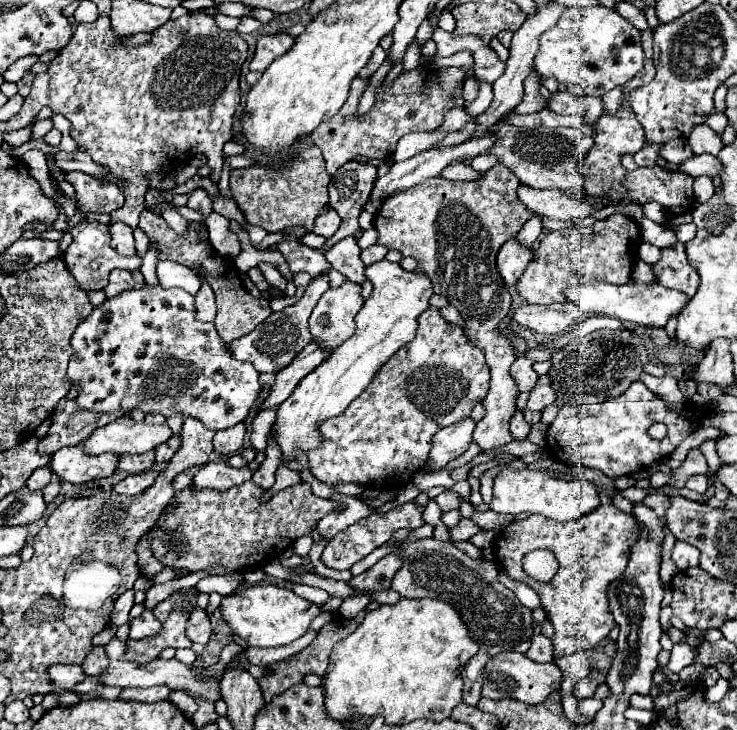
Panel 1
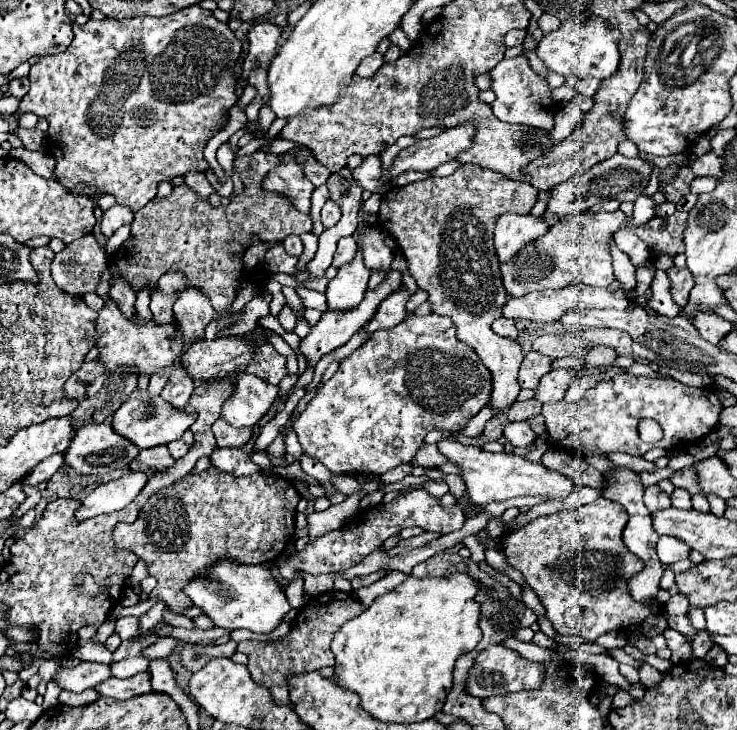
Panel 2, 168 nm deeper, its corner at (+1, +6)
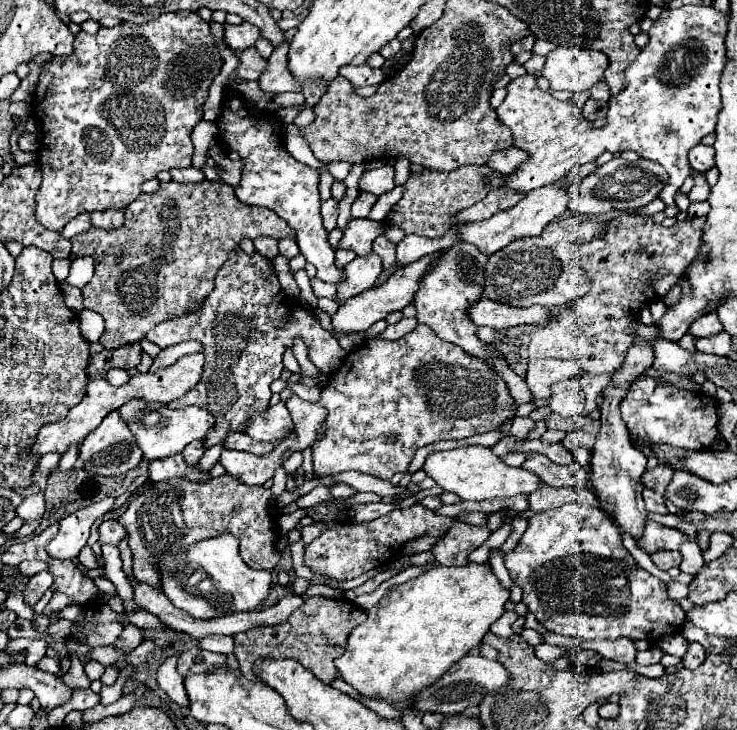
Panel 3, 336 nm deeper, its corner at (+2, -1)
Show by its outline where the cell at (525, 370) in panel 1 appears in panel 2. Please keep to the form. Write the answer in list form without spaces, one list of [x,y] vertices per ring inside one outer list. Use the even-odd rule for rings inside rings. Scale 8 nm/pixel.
[[[530,350],[524,360],[522,360],[522,366],[520,366],[520,386],[522,388],[536,388],[538,386],[538,380],[550,372],[550,358],[540,354],[540,352],[534,352]]]

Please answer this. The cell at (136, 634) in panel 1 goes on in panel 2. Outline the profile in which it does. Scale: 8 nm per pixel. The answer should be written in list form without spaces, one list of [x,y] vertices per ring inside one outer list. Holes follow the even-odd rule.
[[[126,616],[126,618],[118,618],[116,620],[116,630],[114,630],[122,640],[130,640],[138,636],[138,618],[134,616]]]

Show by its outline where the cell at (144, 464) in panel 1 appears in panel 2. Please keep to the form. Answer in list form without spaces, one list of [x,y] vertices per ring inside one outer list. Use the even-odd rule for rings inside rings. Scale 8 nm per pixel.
[[[154,446],[154,448],[146,448],[146,450],[140,450],[140,454],[136,456],[138,462],[146,464],[148,468],[168,468],[174,464],[174,458],[170,456],[168,448],[166,446]]]

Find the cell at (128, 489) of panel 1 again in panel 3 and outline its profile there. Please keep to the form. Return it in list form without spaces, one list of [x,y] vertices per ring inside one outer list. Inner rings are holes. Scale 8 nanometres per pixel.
[[[105,497],[103,501],[93,503],[91,507],[85,507],[81,511],[75,511],[73,515],[61,519],[59,521],[59,533],[45,547],[49,557],[75,559],[79,555],[79,551],[87,545],[89,529],[93,525],[93,521],[99,519],[101,515],[105,515],[111,509],[113,501],[115,501],[115,497]]]

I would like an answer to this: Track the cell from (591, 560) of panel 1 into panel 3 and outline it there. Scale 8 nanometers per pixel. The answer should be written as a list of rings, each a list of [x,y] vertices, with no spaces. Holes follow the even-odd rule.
[[[577,501],[533,515],[519,545],[505,553],[505,567],[511,579],[523,589],[523,603],[529,607],[529,611],[537,617],[539,623],[559,635],[611,641],[627,637],[631,641],[643,639],[657,643],[663,635],[673,631],[679,633],[685,623],[683,609],[667,595],[667,583],[649,575],[635,563],[621,543],[617,525],[603,511]],[[583,611],[609,611],[609,617],[585,615]]]

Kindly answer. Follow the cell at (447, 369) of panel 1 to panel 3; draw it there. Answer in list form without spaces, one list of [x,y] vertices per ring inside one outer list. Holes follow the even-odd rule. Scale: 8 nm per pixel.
[[[417,325],[411,333],[407,333],[405,337],[397,339],[397,341],[387,341],[387,339],[369,339],[365,341],[363,345],[359,345],[357,349],[353,349],[347,357],[345,357],[345,363],[339,367],[339,371],[333,375],[331,383],[321,391],[321,399],[319,399],[319,405],[325,405],[329,415],[325,419],[327,423],[327,433],[321,441],[315,441],[311,445],[313,449],[313,469],[315,473],[319,473],[321,477],[325,475],[337,475],[341,471],[359,471],[359,473],[367,473],[367,475],[373,475],[373,477],[379,477],[379,479],[391,479],[395,473],[405,473],[415,451],[419,447],[425,447],[425,445],[431,445],[435,441],[443,441],[443,439],[465,439],[465,437],[471,437],[471,435],[477,435],[477,433],[487,433],[487,431],[495,431],[499,429],[505,421],[511,421],[515,417],[515,409],[517,409],[517,403],[515,399],[511,397],[505,381],[499,377],[499,373],[495,369],[491,369],[483,359],[477,359],[469,353],[465,353],[461,347],[449,343],[449,341],[443,341],[439,339],[429,327],[425,325]]]

